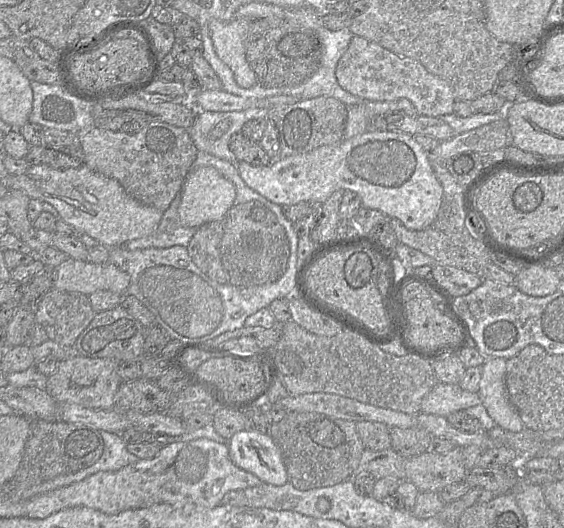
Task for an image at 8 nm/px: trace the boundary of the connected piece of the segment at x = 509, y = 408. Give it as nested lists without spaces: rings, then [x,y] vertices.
[[[486,359],[478,394],[497,426],[512,432],[519,432],[525,428],[509,398],[506,387],[506,359]]]

